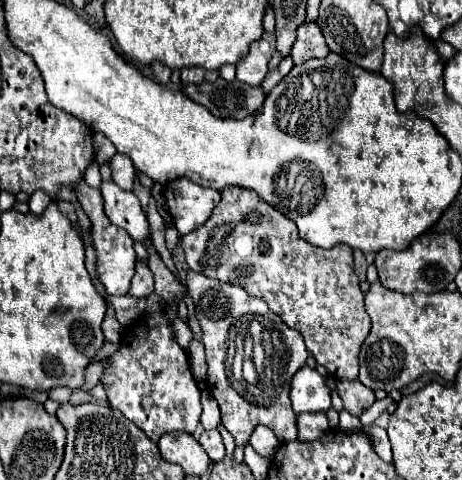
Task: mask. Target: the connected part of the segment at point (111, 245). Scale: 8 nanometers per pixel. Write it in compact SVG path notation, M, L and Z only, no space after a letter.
M81 182L77 188L77 200L81 204L81 208L85 210L85 214L91 218L93 222L93 242L95 242L95 252L97 252L97 272L99 272L99 280L103 282L105 290L109 294L121 294L125 296L131 288L131 278L135 274L135 250L133 250L133 240L131 236L119 228L119 226L113 226L109 222L109 218L105 216L103 212L103 198L101 198L101 190L95 190L95 188L89 188L85 182Z

